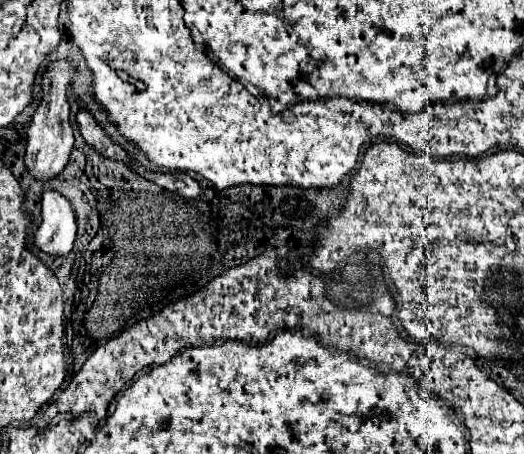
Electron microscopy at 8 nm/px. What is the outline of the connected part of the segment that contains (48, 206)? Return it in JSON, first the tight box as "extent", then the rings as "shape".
{"extent":[35,188,77,256],"shape":[[[45,188],[41,198],[41,218],[43,222],[35,232],[35,244],[51,256],[69,254],[73,250],[77,224],[75,212],[65,196],[53,188]]]}

